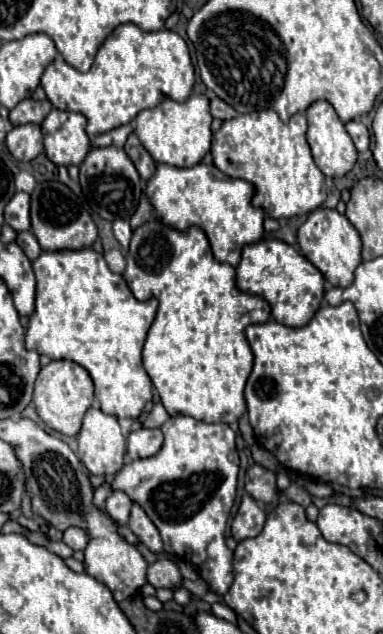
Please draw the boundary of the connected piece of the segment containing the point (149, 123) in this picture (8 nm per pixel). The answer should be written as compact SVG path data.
M192 94L186 102L174 102L170 98L164 98L158 106L142 110L134 122L134 132L138 134L142 146L152 154L154 162L190 168L196 166L212 146L212 116L210 100L206 94Z

